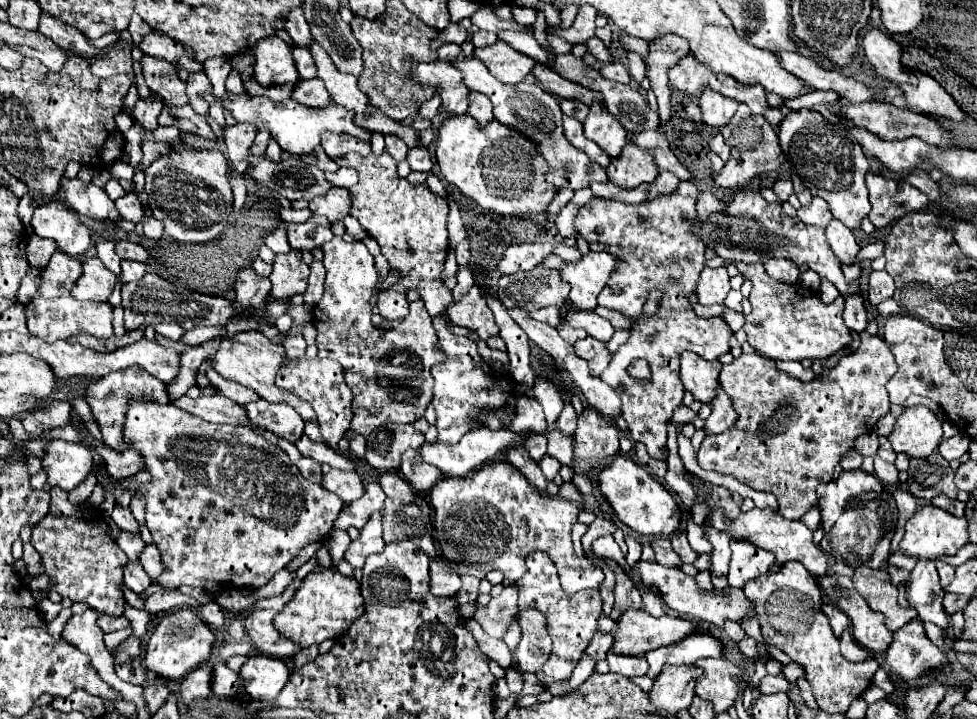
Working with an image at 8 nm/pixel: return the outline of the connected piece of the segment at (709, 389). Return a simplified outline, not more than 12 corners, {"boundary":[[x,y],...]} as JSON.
{"boundary":[[683,354],[681,380],[701,404],[715,400],[719,360]]}

